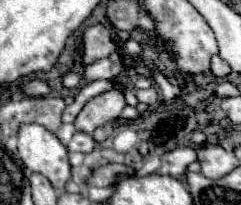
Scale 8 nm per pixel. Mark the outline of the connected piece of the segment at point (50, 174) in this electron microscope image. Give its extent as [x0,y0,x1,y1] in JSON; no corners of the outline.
[18,123,70,187]

